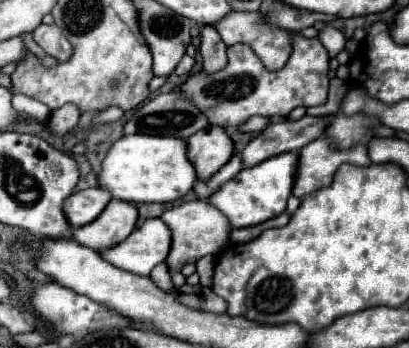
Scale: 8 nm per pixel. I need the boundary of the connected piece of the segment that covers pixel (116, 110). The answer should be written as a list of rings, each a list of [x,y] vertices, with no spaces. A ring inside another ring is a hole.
[[[111,106],[107,108],[105,112],[101,112],[97,118],[95,118],[95,124],[107,124],[107,122],[113,122],[113,120],[119,120],[123,116],[123,110],[119,106]]]

